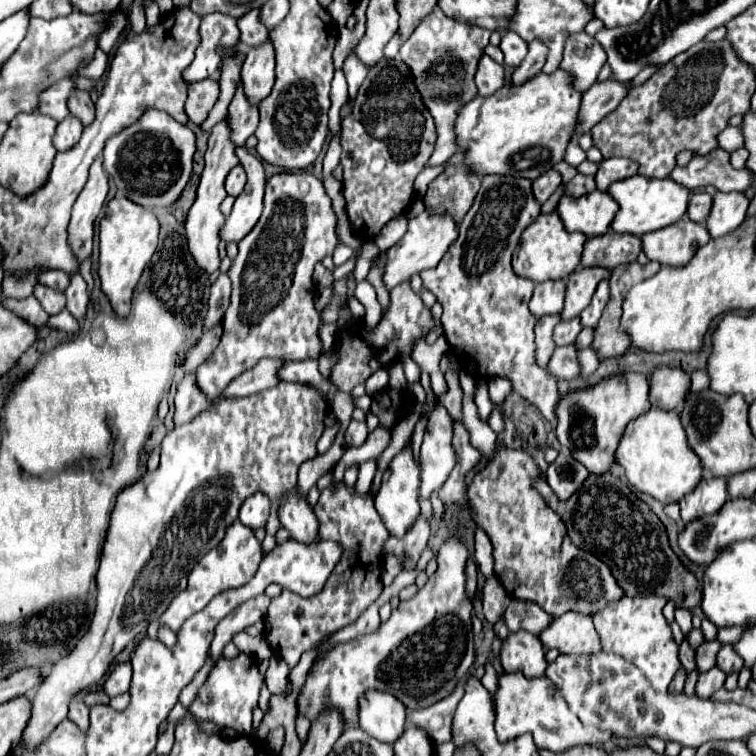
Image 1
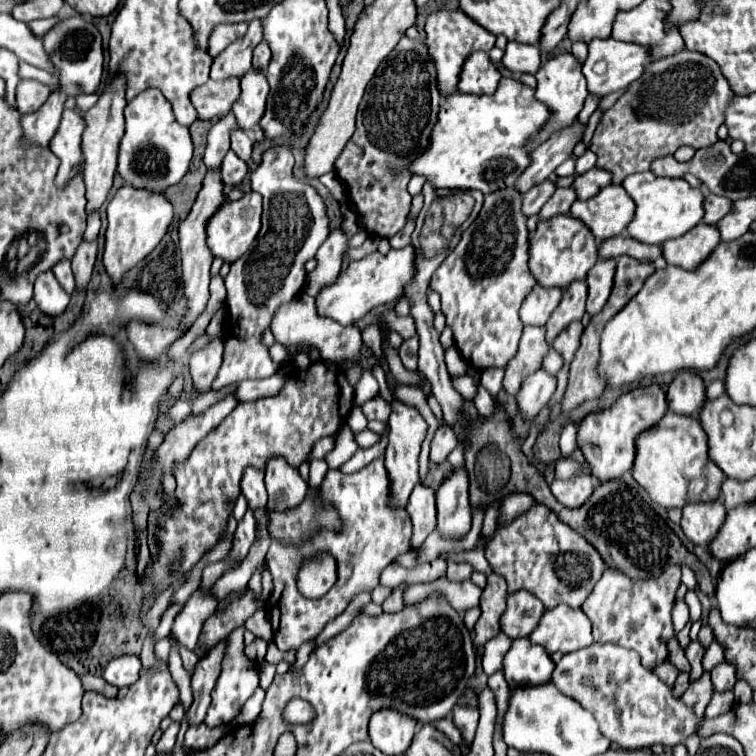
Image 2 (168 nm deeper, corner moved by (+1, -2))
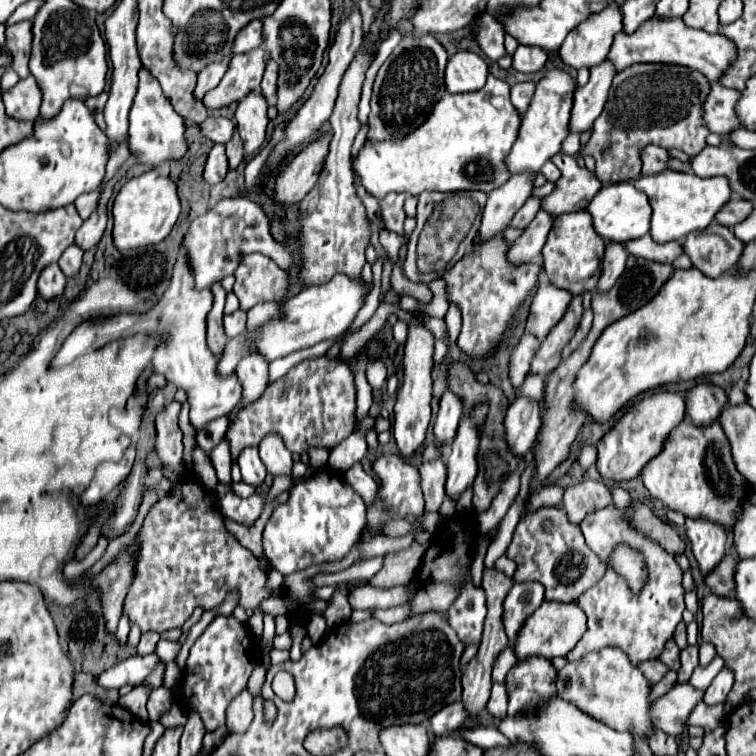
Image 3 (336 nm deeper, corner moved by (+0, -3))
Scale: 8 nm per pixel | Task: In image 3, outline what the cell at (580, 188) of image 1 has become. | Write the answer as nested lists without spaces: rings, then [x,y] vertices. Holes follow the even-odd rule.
[[[538,211],[538,215],[524,229],[524,233],[514,243],[510,243],[508,261],[512,265],[524,265],[536,259],[546,243],[546,235],[550,227],[552,227],[552,217],[546,211]]]

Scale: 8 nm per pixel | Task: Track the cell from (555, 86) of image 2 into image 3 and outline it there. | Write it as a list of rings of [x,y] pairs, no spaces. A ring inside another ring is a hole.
[[[552,69],[546,77],[538,83],[534,99],[522,117],[522,125],[518,131],[518,139],[512,151],[506,155],[506,165],[510,167],[510,175],[516,173],[538,173],[540,167],[560,151],[560,143],[570,133],[570,109],[572,109],[572,95],[574,95],[574,81],[562,69]]]

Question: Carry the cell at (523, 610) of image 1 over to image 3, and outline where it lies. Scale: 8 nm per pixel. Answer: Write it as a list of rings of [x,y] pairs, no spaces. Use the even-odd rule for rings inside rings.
[[[538,581],[514,583],[504,601],[504,627],[510,641],[516,639],[524,621],[540,607],[544,601],[544,587]]]

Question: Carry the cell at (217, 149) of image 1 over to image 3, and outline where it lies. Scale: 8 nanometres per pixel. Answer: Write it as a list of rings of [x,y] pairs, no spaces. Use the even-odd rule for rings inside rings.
[[[182,249],[178,255],[178,261],[174,265],[174,275],[170,281],[170,287],[164,291],[160,301],[146,313],[128,313],[128,315],[114,315],[106,319],[106,323],[82,323],[72,331],[72,335],[64,341],[62,349],[58,351],[54,365],[72,363],[76,357],[84,355],[86,351],[94,351],[98,347],[104,347],[106,343],[122,337],[130,337],[138,331],[146,333],[160,333],[166,339],[164,347],[158,347],[152,359],[152,369],[156,373],[162,373],[170,383],[174,383],[178,389],[184,389],[188,395],[190,405],[190,423],[196,429],[202,429],[208,421],[228,415],[236,403],[242,397],[242,385],[234,373],[230,375],[218,375],[216,371],[216,357],[206,347],[206,315],[212,307],[212,293],[210,289],[196,291],[194,289],[194,275],[188,267],[186,251]]]

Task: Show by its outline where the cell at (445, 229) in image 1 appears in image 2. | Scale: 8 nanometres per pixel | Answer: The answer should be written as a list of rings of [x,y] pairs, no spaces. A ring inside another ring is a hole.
[[[409,244],[401,250],[389,250],[389,254],[385,256],[379,256],[379,252],[373,252],[357,262],[349,262],[347,270],[339,274],[337,282],[319,292],[315,300],[317,312],[321,316],[329,316],[337,320],[339,324],[355,324],[369,310],[383,304],[395,304],[403,296],[405,284],[413,282],[413,274],[415,274],[413,260],[415,260],[413,244]]]

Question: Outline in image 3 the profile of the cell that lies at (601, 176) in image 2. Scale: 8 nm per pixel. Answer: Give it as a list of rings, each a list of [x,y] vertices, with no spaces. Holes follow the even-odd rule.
[[[558,153],[552,161],[562,175],[554,183],[554,191],[542,197],[542,209],[552,217],[586,209],[586,203],[590,203],[590,199],[602,189],[602,183],[588,169],[580,169],[570,155]]]

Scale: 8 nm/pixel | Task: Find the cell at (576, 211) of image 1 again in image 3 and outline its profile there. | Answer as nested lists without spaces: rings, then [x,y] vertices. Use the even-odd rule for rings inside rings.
[[[612,183],[598,191],[598,195],[590,201],[588,213],[594,217],[596,231],[616,243],[626,243],[630,239],[638,239],[650,231],[650,201],[642,191],[638,191],[632,183]]]

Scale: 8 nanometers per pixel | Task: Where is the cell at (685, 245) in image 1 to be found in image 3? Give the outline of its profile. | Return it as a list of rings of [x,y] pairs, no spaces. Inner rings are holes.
[[[714,221],[706,231],[690,233],[684,241],[684,251],[696,269],[708,277],[718,277],[734,269],[744,251],[744,243],[730,229]]]

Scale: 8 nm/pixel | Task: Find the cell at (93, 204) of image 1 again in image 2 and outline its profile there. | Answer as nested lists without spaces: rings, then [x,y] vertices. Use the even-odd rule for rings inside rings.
[[[121,76],[115,78],[111,88],[107,88],[97,104],[85,112],[85,132],[83,132],[83,176],[85,176],[85,186],[87,186],[87,214],[99,212],[101,204],[107,200],[107,194],[113,186],[113,176],[117,168],[117,150],[119,150],[119,140],[123,136],[123,108],[125,108],[125,82]]]

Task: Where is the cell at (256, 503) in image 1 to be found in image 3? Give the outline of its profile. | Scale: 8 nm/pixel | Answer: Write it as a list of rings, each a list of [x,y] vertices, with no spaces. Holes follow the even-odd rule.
[[[256,447],[242,449],[242,455],[238,457],[238,465],[242,469],[242,481],[258,487],[266,477],[266,467],[258,455]]]

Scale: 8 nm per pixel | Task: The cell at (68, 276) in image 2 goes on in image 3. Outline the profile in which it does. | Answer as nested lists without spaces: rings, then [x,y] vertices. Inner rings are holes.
[[[72,243],[64,253],[62,253],[62,257],[58,259],[58,265],[60,265],[60,269],[64,271],[64,275],[66,277],[74,277],[76,273],[78,273],[78,269],[80,269],[80,265],[82,265],[82,249],[76,245],[76,243]]]

